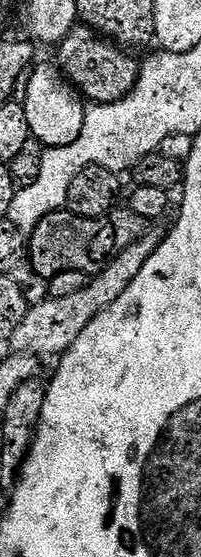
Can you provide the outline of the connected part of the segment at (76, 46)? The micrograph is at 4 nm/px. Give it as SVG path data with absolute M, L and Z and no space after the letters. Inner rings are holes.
M84 24L71 29L70 34L58 45L57 52L60 71L71 81L75 90L90 103L112 104L113 101L119 101L131 92L141 76L140 63L138 66L136 60L131 57L134 55L92 32Z

